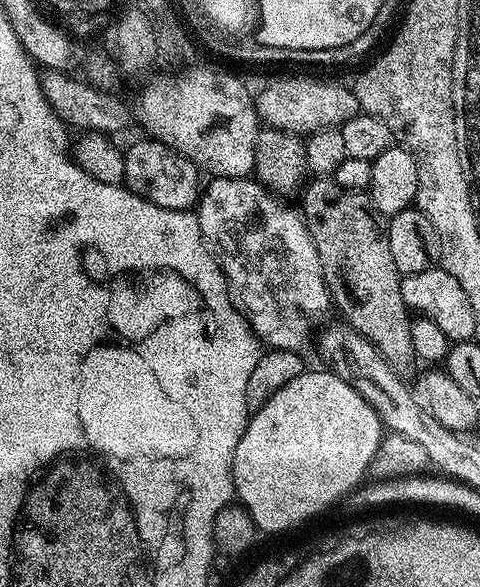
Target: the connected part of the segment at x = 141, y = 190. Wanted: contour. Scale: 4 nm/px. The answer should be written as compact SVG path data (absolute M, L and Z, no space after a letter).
M154 138L142 139L129 145L123 152L126 187L165 210L186 212L194 209L201 195L200 169L196 168L190 158L176 152L171 145L163 144Z

